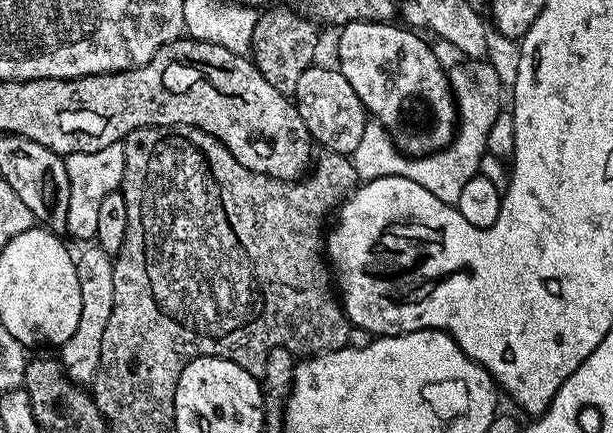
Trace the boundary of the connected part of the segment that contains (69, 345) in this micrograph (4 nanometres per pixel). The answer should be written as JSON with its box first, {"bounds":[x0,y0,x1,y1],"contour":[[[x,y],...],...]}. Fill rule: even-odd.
{"bounds":[58,246,118,386],"contour":[[[88,246],[76,260],[78,290],[82,290],[82,315],[78,318],[78,327],[74,334],[59,345],[58,361],[65,375],[77,386],[91,385],[96,379],[98,362],[102,354],[102,333],[110,323],[110,310],[114,310],[114,278],[118,275],[114,260],[109,253],[98,246]],[[112,264],[113,268],[112,269]]]}

